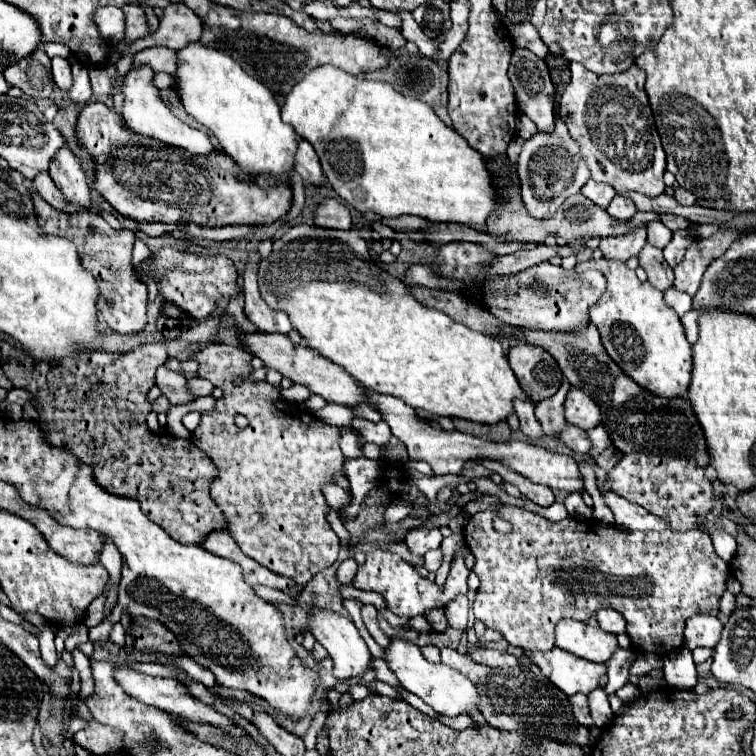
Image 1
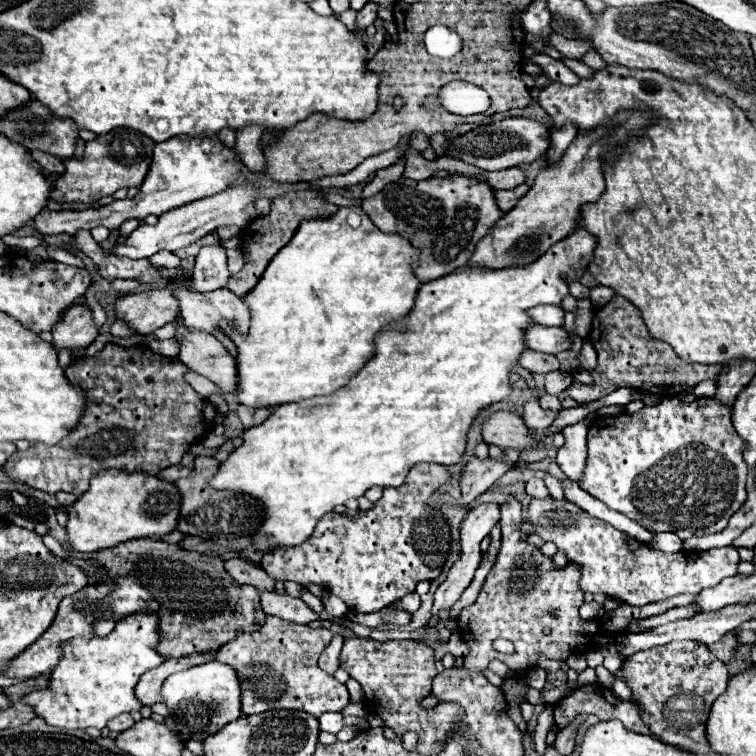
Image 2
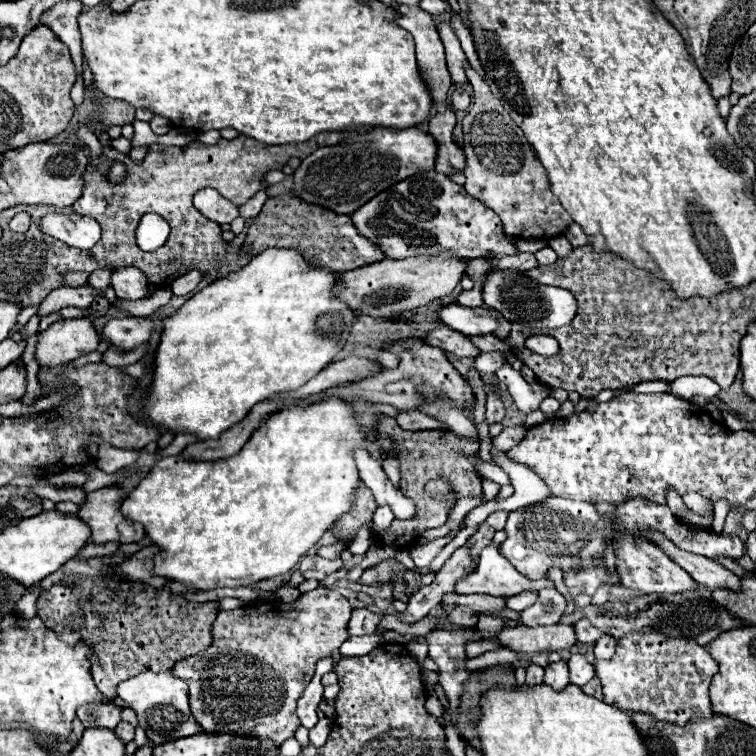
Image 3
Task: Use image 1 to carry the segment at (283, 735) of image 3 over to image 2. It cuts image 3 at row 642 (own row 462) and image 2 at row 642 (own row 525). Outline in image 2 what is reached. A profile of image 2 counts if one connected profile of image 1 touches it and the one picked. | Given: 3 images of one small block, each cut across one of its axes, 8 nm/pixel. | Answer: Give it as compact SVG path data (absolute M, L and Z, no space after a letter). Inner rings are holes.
M266 616L266 622L258 632L242 634L224 644L214 660L236 670L242 690L242 714L250 716L268 710L304 710L318 718L324 712L340 712L350 704L346 686L318 668L318 656L330 644L332 636L334 634L324 626L310 628L276 616Z

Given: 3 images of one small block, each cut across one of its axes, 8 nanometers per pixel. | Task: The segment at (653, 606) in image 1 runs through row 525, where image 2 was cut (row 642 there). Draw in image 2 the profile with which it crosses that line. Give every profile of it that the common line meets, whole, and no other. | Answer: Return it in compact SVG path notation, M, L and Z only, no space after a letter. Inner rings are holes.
M514 496L500 504L502 546L498 558L488 572L478 600L464 608L458 616L458 632L468 642L470 654L464 658L464 666L472 672L482 672L490 660L500 660L508 668L516 670L514 676L524 676L526 670L536 666L538 656L550 660L562 660L574 652L596 650L610 642L620 632L608 632L600 622L586 622L580 618L578 608L584 604L582 590L578 586L580 568L574 564L554 570L552 560L540 554L540 548L526 544L520 532L522 506ZM504 638L514 644L514 652L504 656L492 648L492 642Z

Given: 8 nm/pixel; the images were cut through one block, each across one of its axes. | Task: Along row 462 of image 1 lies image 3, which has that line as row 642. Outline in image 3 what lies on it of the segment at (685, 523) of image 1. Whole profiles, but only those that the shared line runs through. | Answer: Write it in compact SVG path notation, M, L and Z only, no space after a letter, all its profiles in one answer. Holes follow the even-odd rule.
M626 632L618 640L614 656L610 660L596 662L596 676L602 682L604 702L612 704L622 712L644 712L656 716L656 720L686 724L688 720L700 720L712 716L708 688L712 676L718 672L718 662L710 656L706 648L700 648L694 640L672 638L660 632Z

